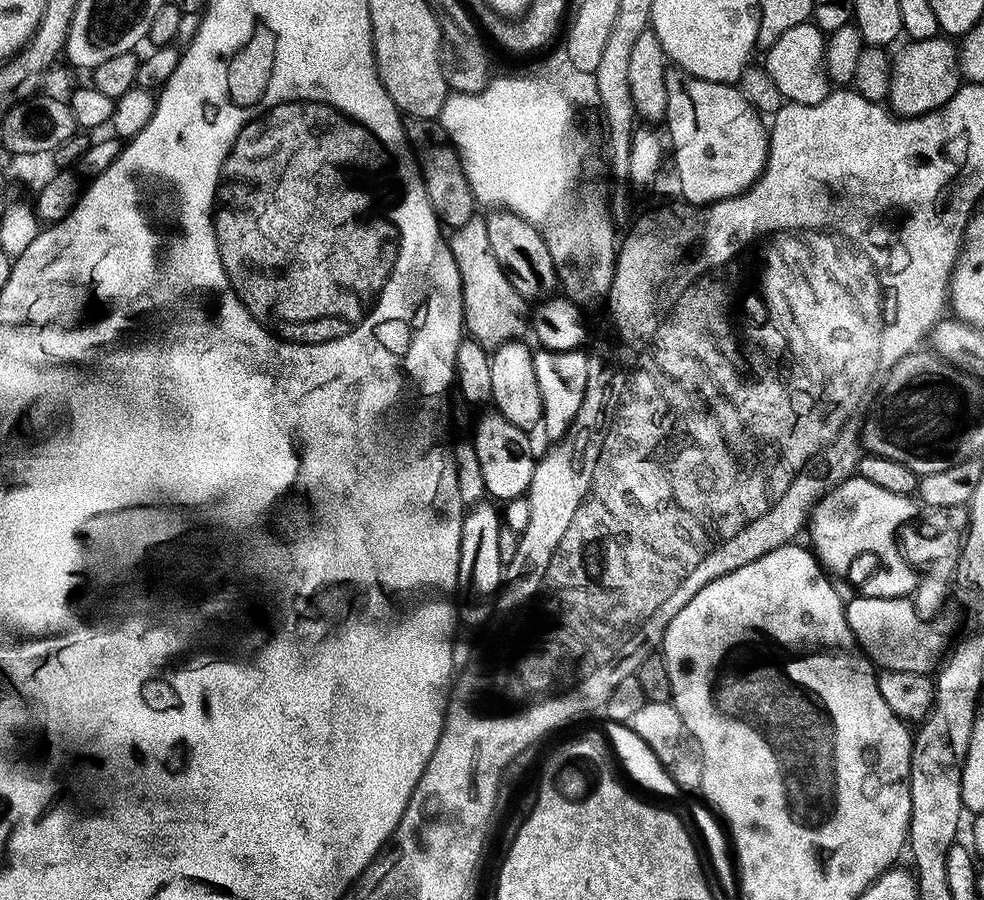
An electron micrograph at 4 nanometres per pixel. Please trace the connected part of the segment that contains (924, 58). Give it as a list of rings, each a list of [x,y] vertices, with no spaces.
[[[943,35],[925,40],[905,43],[900,57],[895,57],[892,65],[892,81],[887,103],[898,116],[921,116],[941,108],[962,87],[958,48],[951,39]]]

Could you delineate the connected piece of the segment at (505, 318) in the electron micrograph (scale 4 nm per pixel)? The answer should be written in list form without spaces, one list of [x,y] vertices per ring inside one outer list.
[[[483,215],[473,216],[466,226],[455,229],[450,236],[452,257],[458,266],[462,282],[464,326],[467,335],[481,346],[495,350],[511,340],[523,337],[530,328],[530,308],[522,294],[512,285],[512,279],[491,253],[489,235]]]

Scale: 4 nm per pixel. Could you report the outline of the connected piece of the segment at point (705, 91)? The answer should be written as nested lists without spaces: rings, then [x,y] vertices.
[[[673,67],[666,78],[666,98],[670,160],[676,163],[676,180],[687,203],[713,204],[742,194],[764,172],[769,129],[739,87],[700,80]]]

